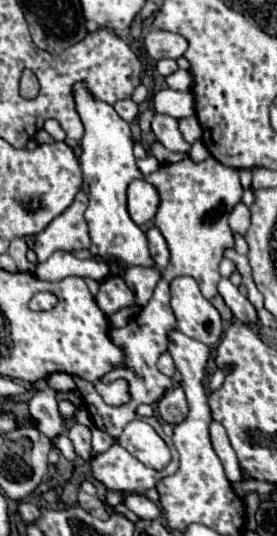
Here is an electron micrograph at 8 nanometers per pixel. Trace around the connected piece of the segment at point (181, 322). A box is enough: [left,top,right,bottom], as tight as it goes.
[171,276,223,346]

